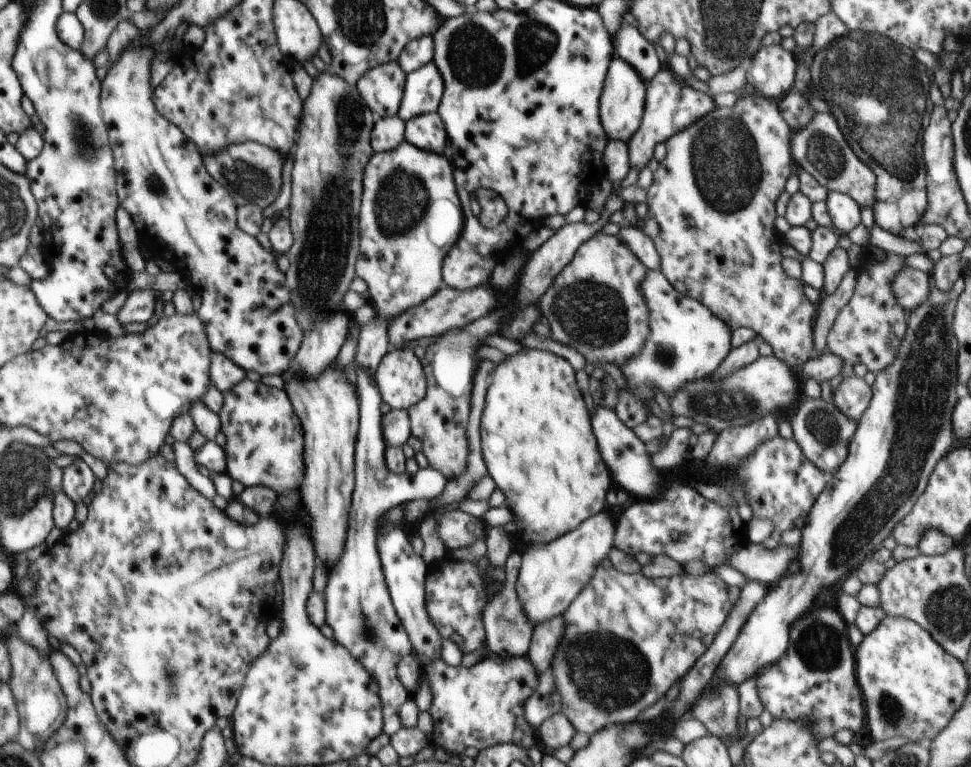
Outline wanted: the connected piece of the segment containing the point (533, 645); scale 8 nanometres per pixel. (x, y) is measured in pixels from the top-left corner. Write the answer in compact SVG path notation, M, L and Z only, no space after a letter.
M560 616L534 627L526 655L538 674L541 675L544 670L551 667L550 660L556 652L560 636L562 636L562 618Z

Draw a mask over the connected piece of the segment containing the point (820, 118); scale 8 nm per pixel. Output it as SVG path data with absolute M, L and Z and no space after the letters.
M814 114L806 128L794 132L791 150L796 167L804 168L828 191L847 194L860 208L873 208L876 204L876 174L848 146L838 122L834 122L830 114Z

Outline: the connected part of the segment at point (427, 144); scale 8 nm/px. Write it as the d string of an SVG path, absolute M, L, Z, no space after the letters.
M438 113L420 114L405 124L404 136L412 146L434 154L444 154L448 134Z

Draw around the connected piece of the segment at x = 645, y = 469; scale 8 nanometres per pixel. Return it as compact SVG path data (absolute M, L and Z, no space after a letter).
M594 406L594 412L590 413L592 422L592 430L596 437L597 444L600 446L600 454L604 458L604 462L608 464L608 468L612 470L616 482L626 488L632 494L638 494L642 498L654 494L658 496L658 474L656 470L650 466L652 464L652 455L646 452L646 444L642 442L632 431L628 428L615 410L608 409L603 406Z

